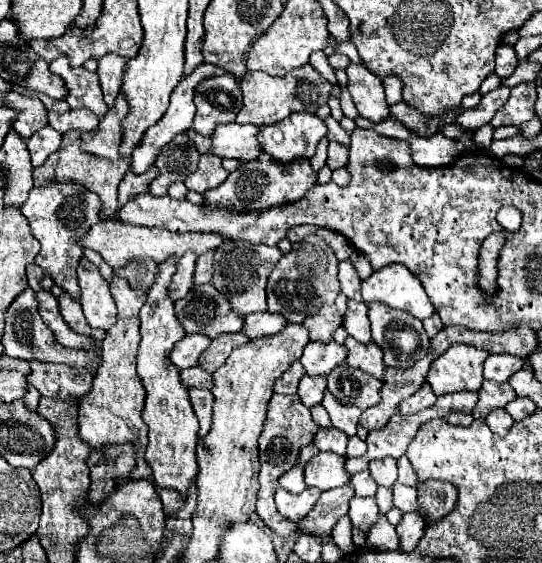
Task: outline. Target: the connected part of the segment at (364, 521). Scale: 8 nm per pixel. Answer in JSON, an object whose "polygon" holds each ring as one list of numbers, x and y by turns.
{"polygon":[[354,496,350,501,348,514,353,527,362,530,362,532,368,532,370,526,378,518,378,506,376,506,375,498]]}

